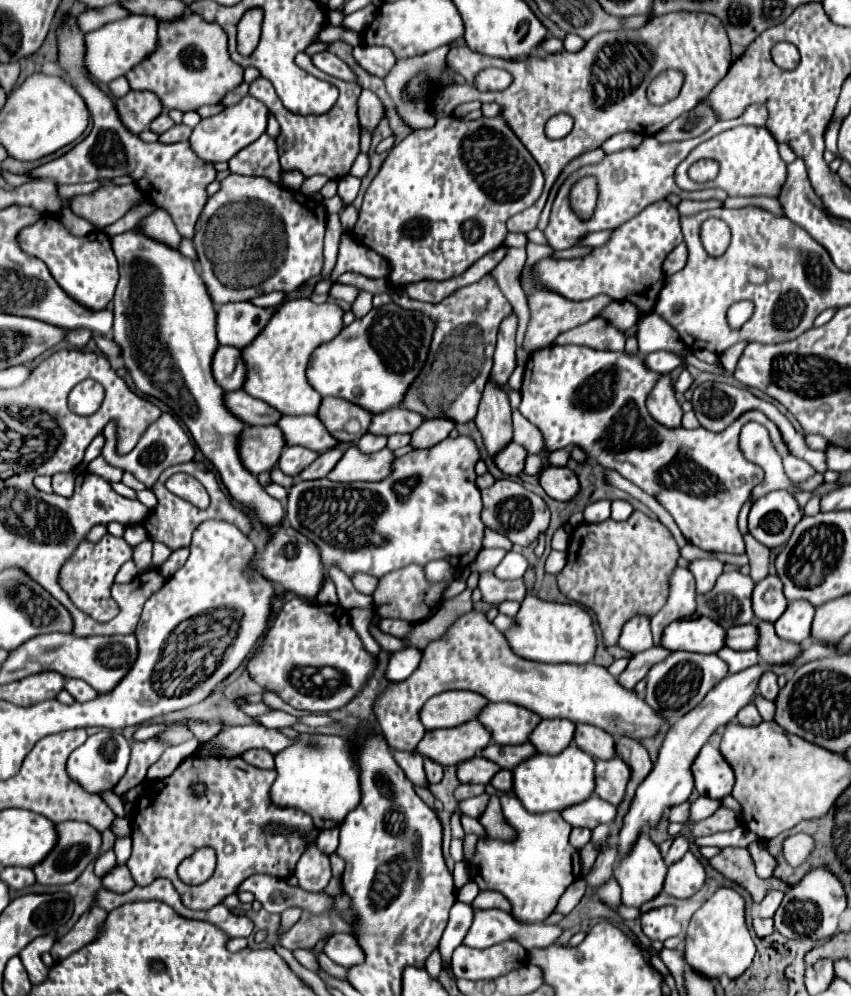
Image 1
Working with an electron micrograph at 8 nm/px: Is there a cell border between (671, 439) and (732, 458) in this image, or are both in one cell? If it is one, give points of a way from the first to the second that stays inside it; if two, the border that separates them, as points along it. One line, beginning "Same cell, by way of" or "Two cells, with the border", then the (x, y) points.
Same cell, by way of (702, 437)

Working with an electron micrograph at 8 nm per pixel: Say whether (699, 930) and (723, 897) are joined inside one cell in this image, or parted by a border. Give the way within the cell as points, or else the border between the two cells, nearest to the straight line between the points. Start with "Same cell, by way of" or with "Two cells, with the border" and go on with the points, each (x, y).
Same cell, by way of (707, 911)

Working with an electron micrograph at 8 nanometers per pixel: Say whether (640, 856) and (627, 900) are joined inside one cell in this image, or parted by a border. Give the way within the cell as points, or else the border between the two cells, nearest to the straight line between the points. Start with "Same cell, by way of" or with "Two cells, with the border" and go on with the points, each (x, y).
Same cell, by way of (633, 878)

